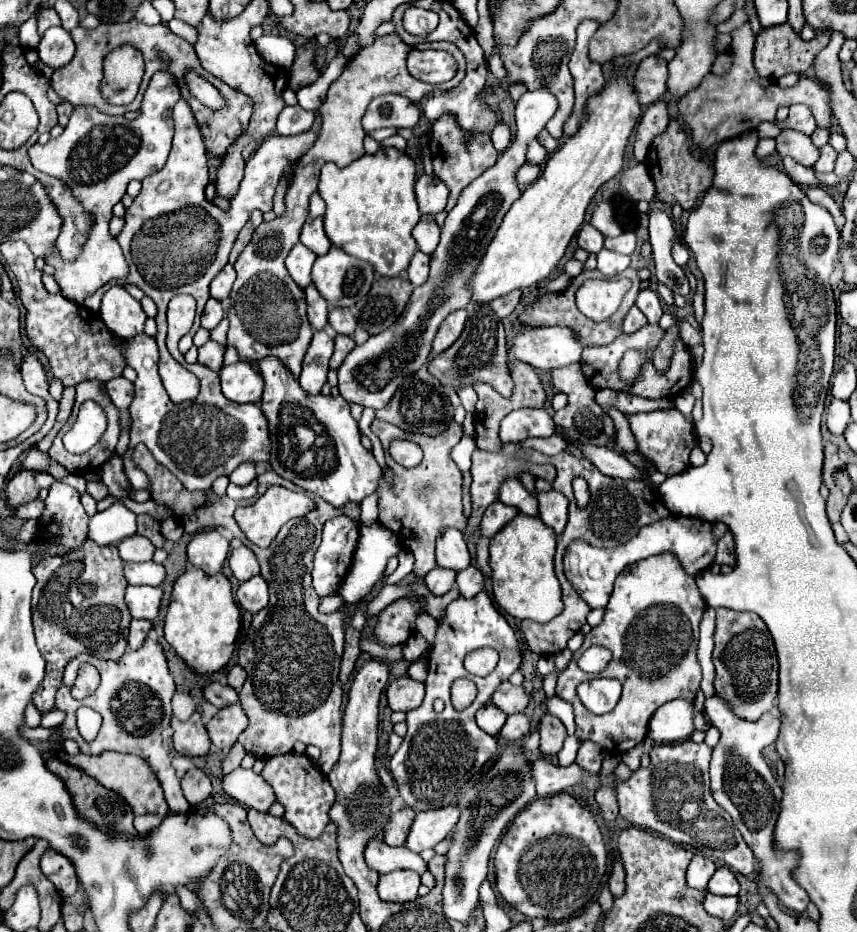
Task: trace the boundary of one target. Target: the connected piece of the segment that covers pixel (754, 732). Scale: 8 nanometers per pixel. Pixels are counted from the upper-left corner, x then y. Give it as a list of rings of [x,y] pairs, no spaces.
[[[711,696],[705,700],[705,712],[711,720],[711,724],[721,732],[719,744],[713,748],[711,758],[711,792],[715,802],[725,808],[737,830],[741,832],[747,846],[753,850],[757,860],[757,876],[759,882],[769,888],[783,906],[803,912],[809,904],[807,892],[791,878],[791,870],[797,864],[797,854],[775,854],[773,850],[773,826],[779,814],[779,802],[781,802],[781,786],[775,782],[769,766],[763,760],[763,748],[773,744],[779,734],[779,714],[767,712],[759,720],[743,720],[735,716],[731,704],[723,700],[721,696]]]

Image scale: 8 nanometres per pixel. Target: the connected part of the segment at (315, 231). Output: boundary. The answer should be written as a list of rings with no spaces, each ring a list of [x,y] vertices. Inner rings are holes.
[[[313,218],[313,220],[307,220],[307,222],[303,224],[301,242],[303,242],[311,252],[315,252],[317,256],[323,256],[323,254],[329,252],[331,240],[327,238],[327,234],[325,234],[325,230],[323,230],[323,220],[321,220],[321,218]]]

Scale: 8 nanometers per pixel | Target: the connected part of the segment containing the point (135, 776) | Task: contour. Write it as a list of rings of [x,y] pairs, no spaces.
[[[105,752],[101,756],[85,756],[85,754],[77,754],[77,756],[69,756],[69,754],[57,754],[61,760],[69,762],[71,766],[81,768],[83,772],[87,772],[89,776],[95,776],[105,788],[111,788],[113,792],[119,792],[119,796],[123,796],[129,806],[133,808],[135,816],[143,816],[143,814],[159,814],[161,818],[169,814],[167,802],[163,798],[163,790],[159,780],[155,778],[155,774],[151,772],[151,768],[147,766],[145,760],[137,758],[137,756],[127,756],[127,754],[117,754],[117,752]]]

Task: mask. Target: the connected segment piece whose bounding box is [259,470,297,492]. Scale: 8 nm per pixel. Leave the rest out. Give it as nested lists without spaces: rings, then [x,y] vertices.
[[[269,470],[269,472],[265,472],[265,474],[259,476],[259,492],[265,492],[265,490],[267,490],[269,486],[273,486],[273,484],[285,486],[285,488],[291,488],[291,490],[297,490],[297,486],[293,486],[289,480],[277,476],[273,470]]]

